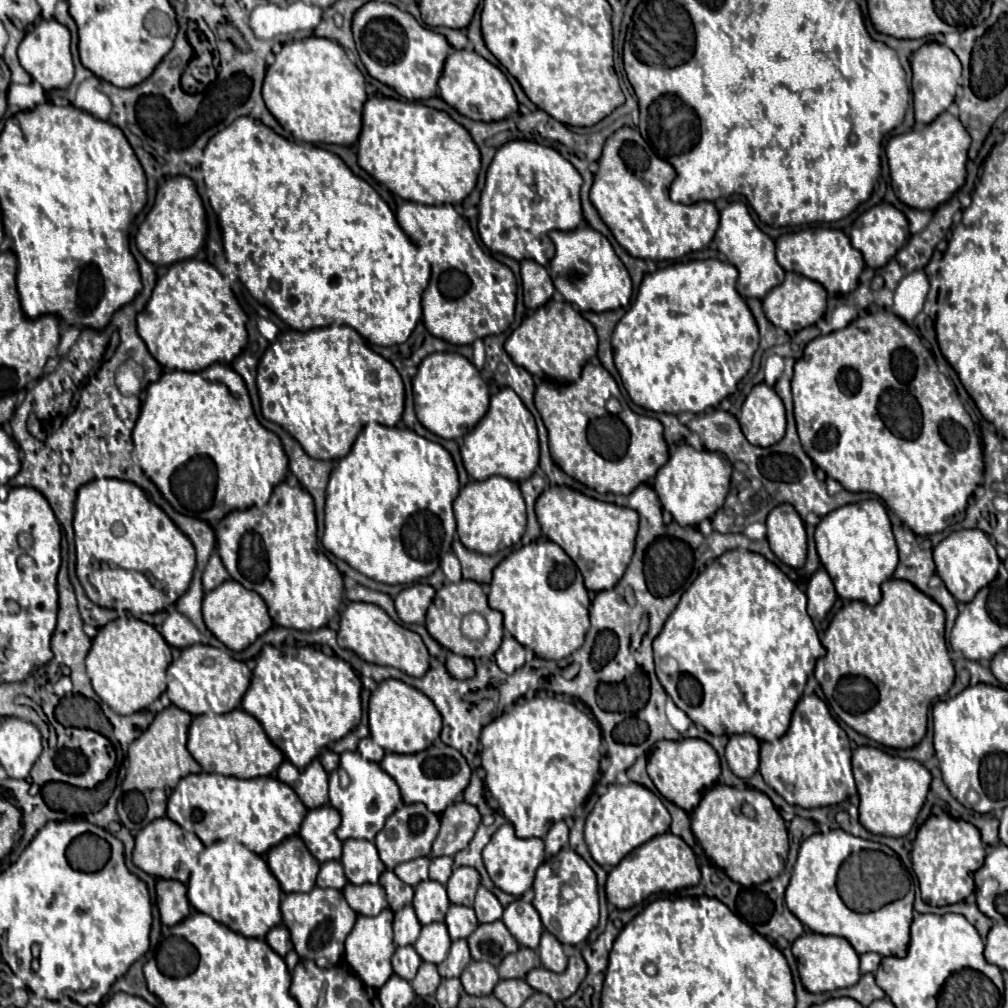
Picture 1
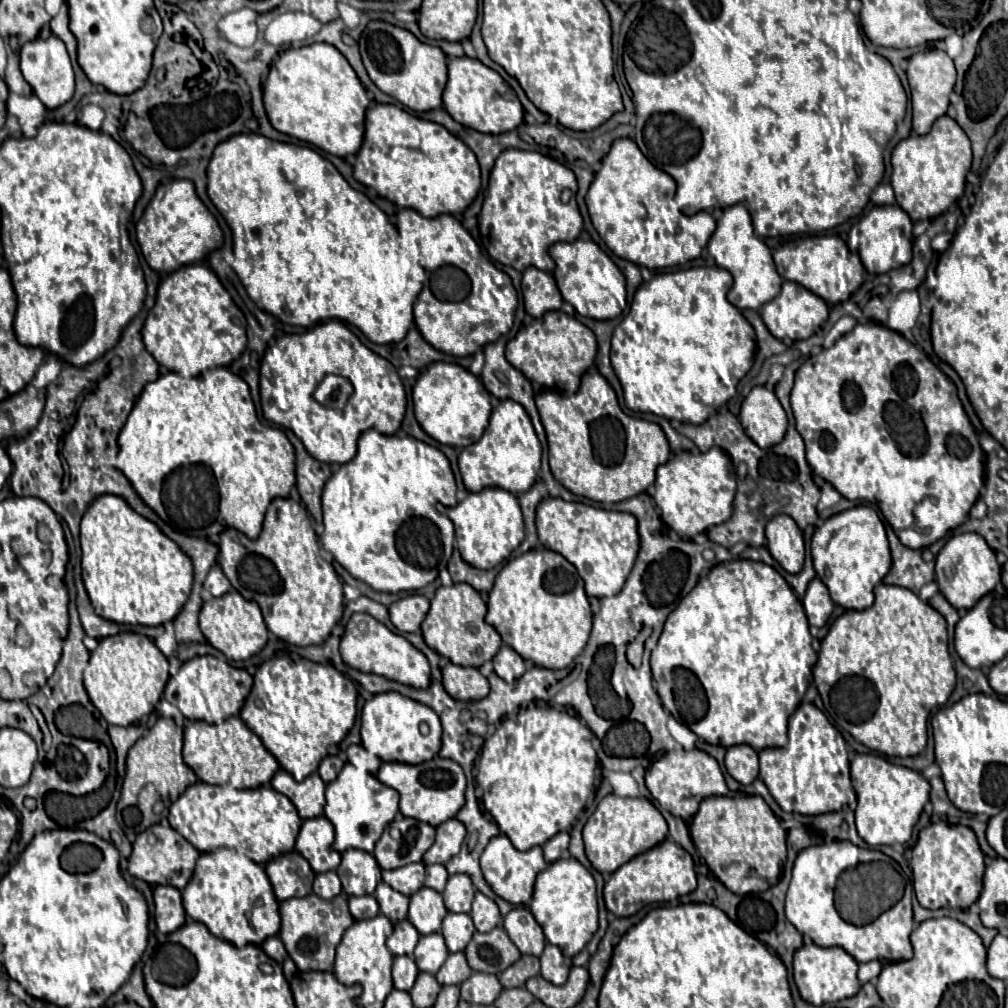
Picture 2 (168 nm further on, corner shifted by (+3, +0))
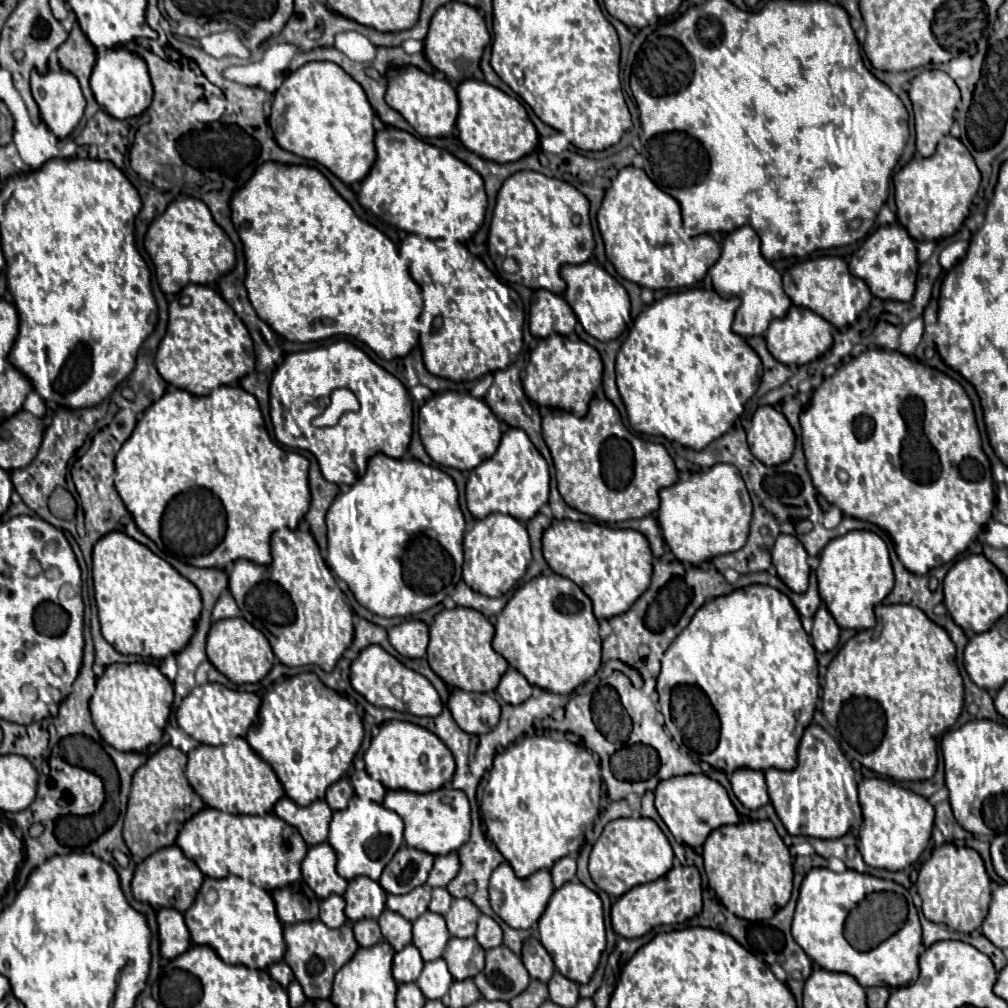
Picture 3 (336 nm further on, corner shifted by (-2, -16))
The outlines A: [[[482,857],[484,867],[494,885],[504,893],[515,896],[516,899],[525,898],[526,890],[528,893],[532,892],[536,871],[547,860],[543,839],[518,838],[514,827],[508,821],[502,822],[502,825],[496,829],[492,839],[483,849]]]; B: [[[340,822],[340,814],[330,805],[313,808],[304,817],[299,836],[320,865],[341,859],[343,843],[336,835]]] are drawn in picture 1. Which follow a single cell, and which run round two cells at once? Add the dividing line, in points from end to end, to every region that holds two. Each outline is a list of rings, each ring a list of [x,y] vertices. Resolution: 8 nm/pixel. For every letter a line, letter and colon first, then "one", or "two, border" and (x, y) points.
A: one
B: one

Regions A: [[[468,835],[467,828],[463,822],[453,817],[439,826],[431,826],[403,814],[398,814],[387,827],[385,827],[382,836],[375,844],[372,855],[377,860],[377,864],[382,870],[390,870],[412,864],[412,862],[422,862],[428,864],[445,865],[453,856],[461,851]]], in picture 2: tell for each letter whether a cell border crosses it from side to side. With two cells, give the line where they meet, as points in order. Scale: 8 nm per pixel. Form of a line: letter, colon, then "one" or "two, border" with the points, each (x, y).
A: two, border (436, 827), (434, 840), (422, 854), (422, 860)

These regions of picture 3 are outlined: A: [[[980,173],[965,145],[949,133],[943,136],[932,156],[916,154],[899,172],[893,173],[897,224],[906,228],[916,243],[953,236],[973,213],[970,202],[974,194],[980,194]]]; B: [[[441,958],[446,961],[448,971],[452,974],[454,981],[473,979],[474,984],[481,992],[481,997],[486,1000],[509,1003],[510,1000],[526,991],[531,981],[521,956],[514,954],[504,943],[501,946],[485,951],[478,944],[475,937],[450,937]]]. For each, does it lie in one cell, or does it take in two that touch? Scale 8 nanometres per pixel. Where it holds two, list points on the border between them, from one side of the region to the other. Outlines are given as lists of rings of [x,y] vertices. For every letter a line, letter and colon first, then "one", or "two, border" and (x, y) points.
A: one
B: two, border (485, 951), (484, 966), (472, 978)

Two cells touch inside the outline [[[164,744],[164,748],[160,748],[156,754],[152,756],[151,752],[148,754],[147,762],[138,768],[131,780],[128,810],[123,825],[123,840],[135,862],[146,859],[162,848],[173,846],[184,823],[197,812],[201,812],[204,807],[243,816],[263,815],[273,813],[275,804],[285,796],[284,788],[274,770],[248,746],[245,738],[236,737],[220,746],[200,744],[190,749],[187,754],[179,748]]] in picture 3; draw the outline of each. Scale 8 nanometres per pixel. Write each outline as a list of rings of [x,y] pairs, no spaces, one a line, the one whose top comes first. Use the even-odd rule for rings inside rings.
[[[233,738],[220,746],[200,744],[187,752],[186,778],[205,807],[236,815],[273,813],[284,788],[274,770],[248,746],[245,738]]]
[[[164,744],[164,748],[160,748],[156,754],[152,754],[152,756],[151,752],[148,754],[147,762],[138,768],[131,780],[131,791],[127,802],[128,810],[126,810],[123,825],[123,840],[135,862],[146,859],[150,854],[154,854],[162,848],[173,846],[184,823],[205,807],[204,801],[196,794],[186,778],[187,754],[179,748]]]

